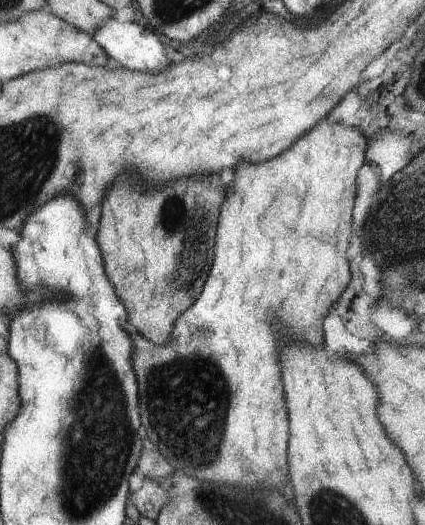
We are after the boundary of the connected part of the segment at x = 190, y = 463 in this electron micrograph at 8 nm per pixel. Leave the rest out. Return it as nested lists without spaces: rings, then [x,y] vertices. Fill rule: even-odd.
[[[319,122],[309,134],[305,134],[293,148],[283,152],[281,156],[263,162],[263,164],[241,164],[237,172],[237,180],[233,184],[233,192],[225,196],[225,206],[221,212],[221,226],[217,228],[217,260],[215,266],[207,278],[205,292],[189,308],[189,312],[183,312],[183,316],[175,322],[171,338],[175,342],[167,346],[157,346],[155,342],[147,340],[141,332],[131,334],[133,336],[133,364],[137,370],[137,380],[141,384],[141,418],[143,424],[151,436],[151,440],[157,444],[157,448],[173,462],[177,472],[189,474],[201,480],[211,482],[233,482],[233,484],[257,484],[259,480],[267,484],[283,484],[289,476],[289,464],[287,464],[287,442],[289,442],[289,414],[287,414],[287,398],[285,388],[281,380],[281,338],[283,332],[293,334],[295,340],[305,340],[313,346],[323,346],[327,332],[325,332],[325,320],[331,314],[331,308],[337,300],[341,300],[341,294],[351,284],[351,260],[347,256],[349,238],[351,238],[351,222],[353,222],[353,206],[355,206],[355,186],[357,186],[357,172],[367,166],[367,156],[371,150],[367,148],[369,140],[365,140],[363,132],[353,126],[341,126],[331,122]]]

